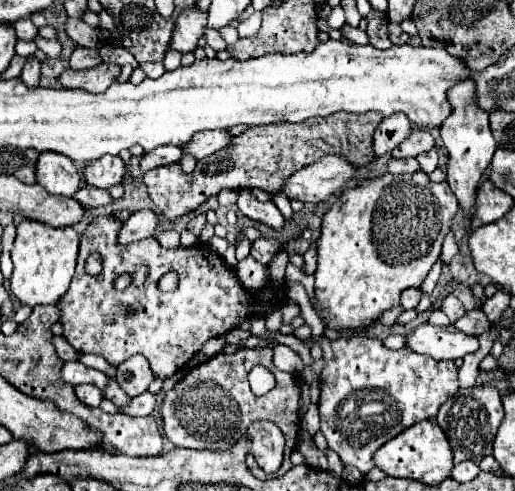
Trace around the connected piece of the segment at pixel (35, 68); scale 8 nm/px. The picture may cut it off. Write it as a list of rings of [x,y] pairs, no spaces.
[[[27,59],[25,67],[23,67],[23,73],[21,73],[21,79],[27,87],[39,87],[39,79],[41,79],[41,63],[37,59]]]

